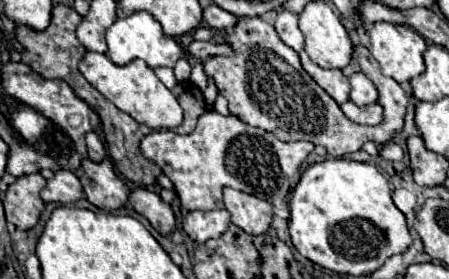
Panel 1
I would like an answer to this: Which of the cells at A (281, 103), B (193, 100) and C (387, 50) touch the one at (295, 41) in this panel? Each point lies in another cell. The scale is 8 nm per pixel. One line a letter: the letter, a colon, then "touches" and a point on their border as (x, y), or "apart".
A: touches (282, 40)
B: apart
C: apart

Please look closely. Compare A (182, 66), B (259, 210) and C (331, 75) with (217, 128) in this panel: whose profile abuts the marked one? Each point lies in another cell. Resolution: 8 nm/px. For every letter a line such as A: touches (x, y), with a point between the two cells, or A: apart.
A: apart
B: touches (244, 192)
C: apart

